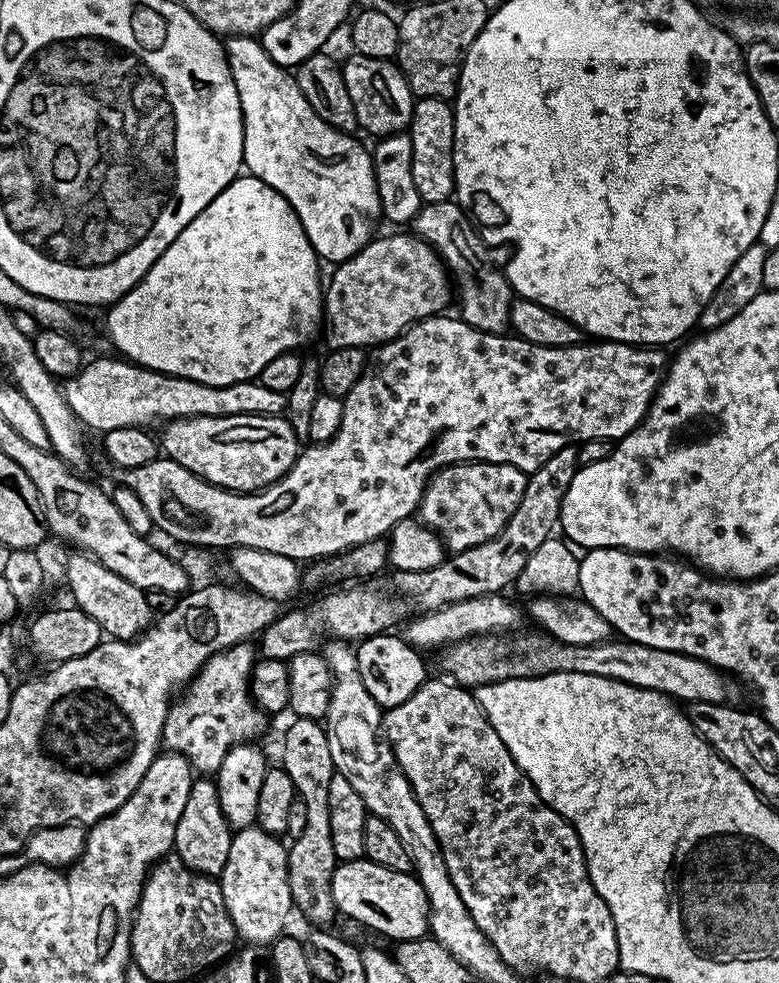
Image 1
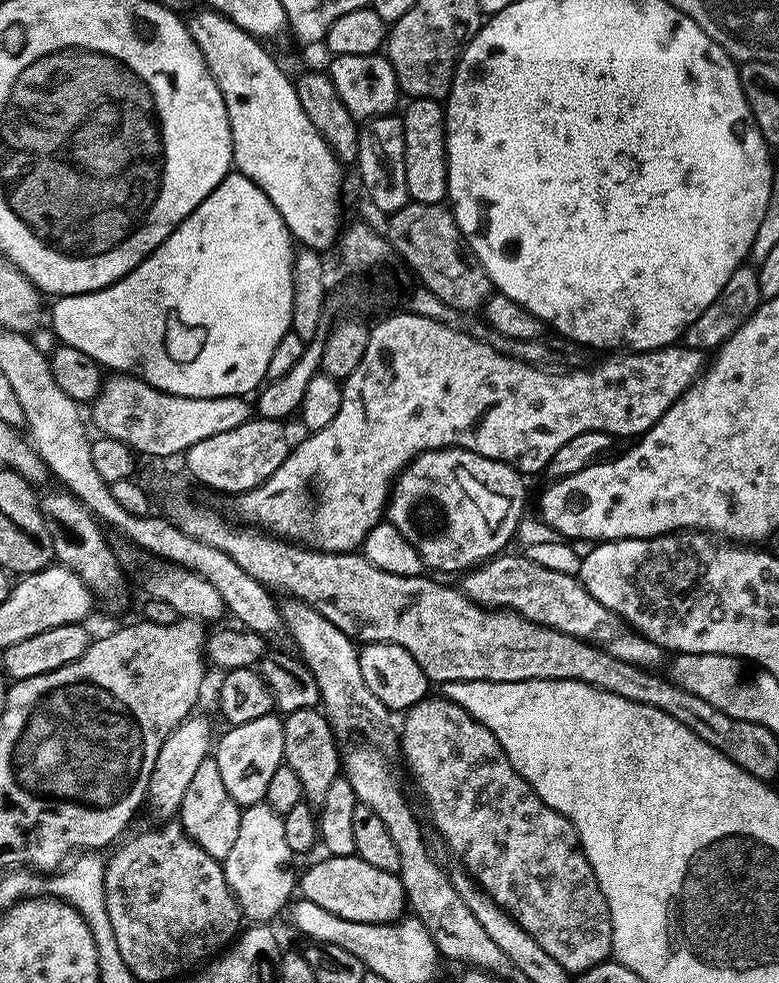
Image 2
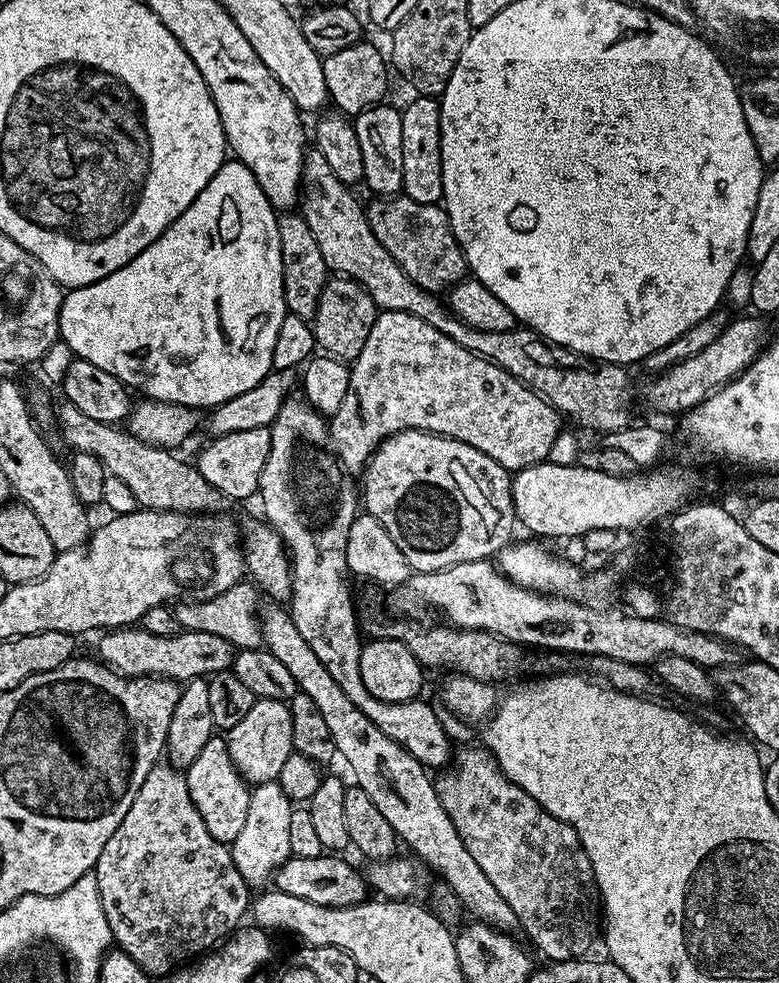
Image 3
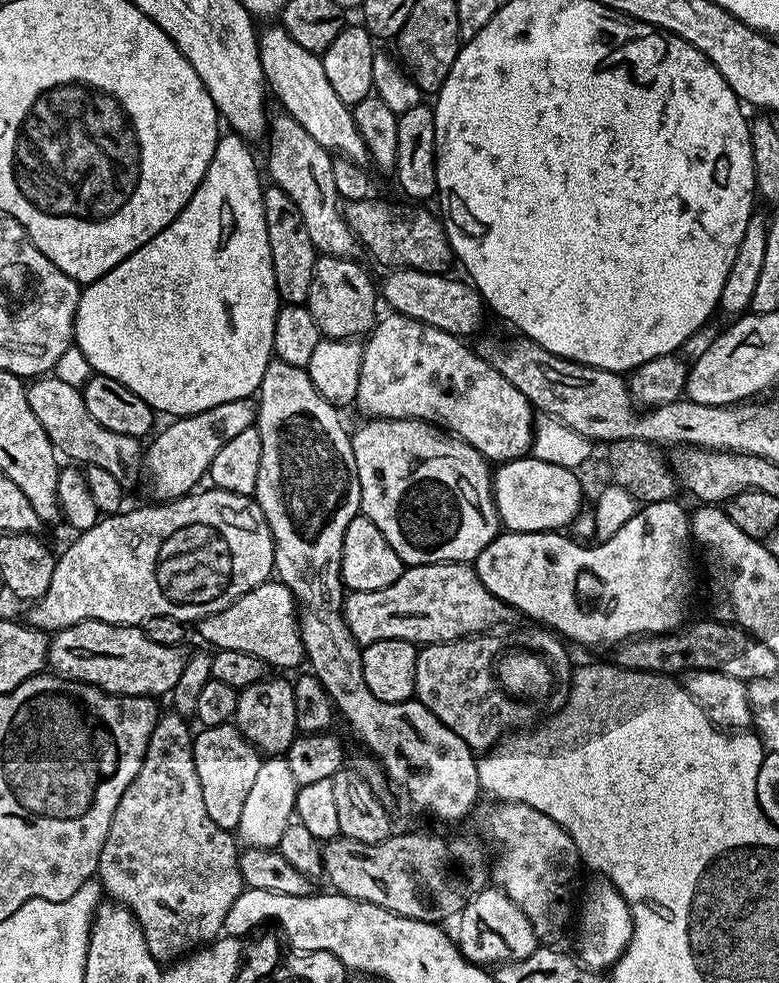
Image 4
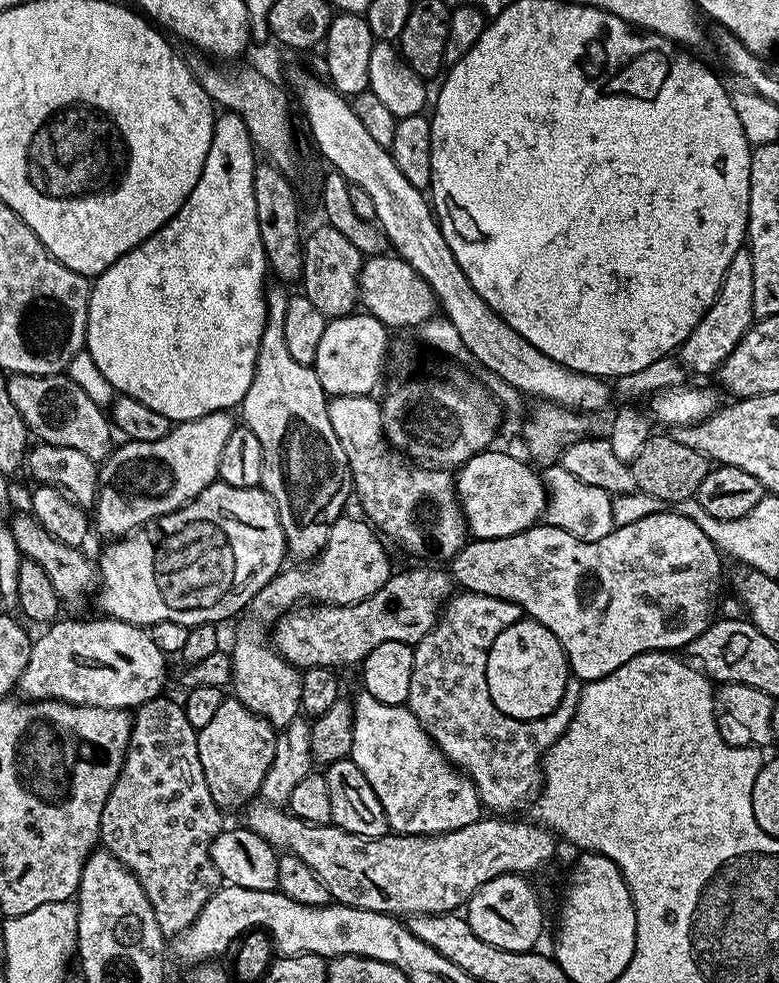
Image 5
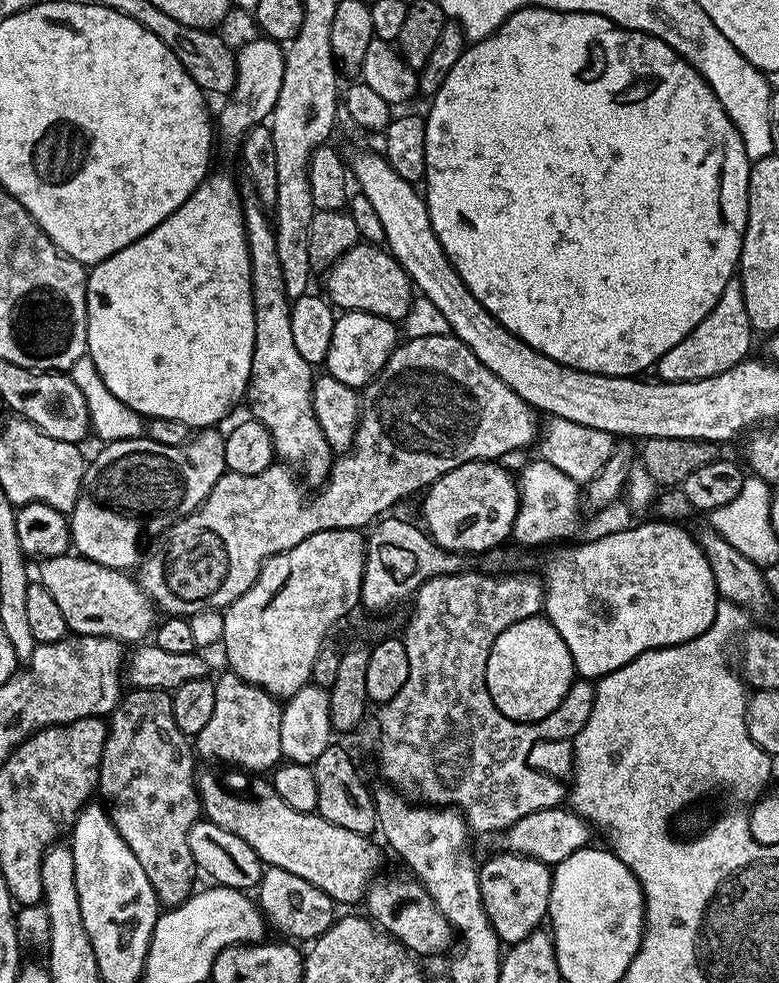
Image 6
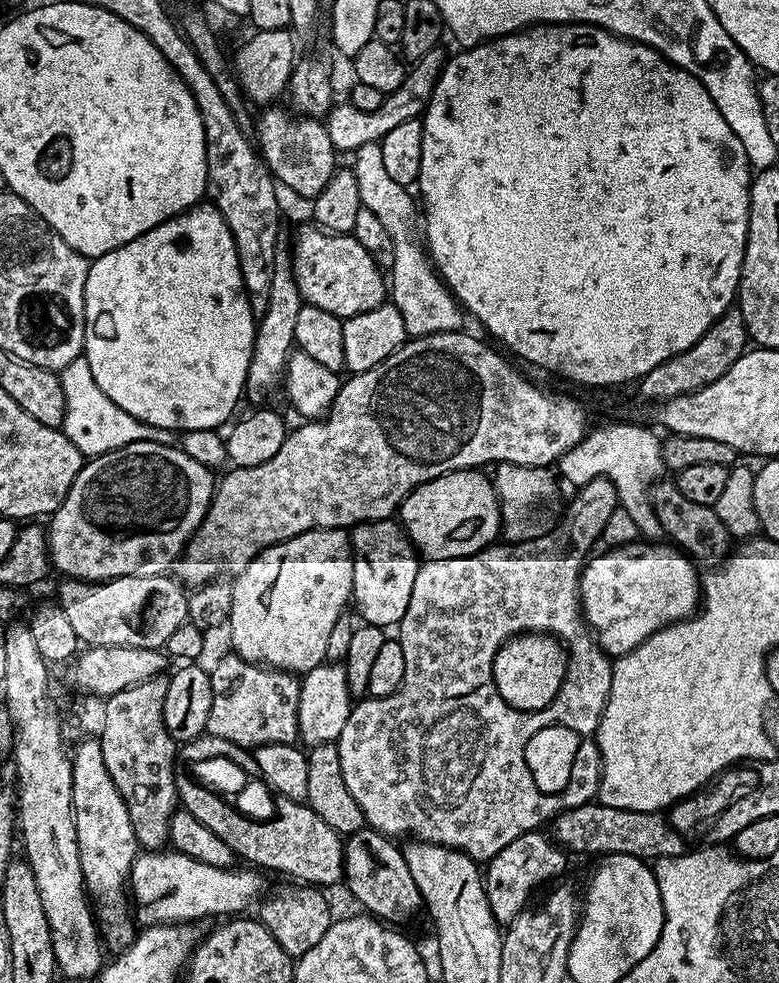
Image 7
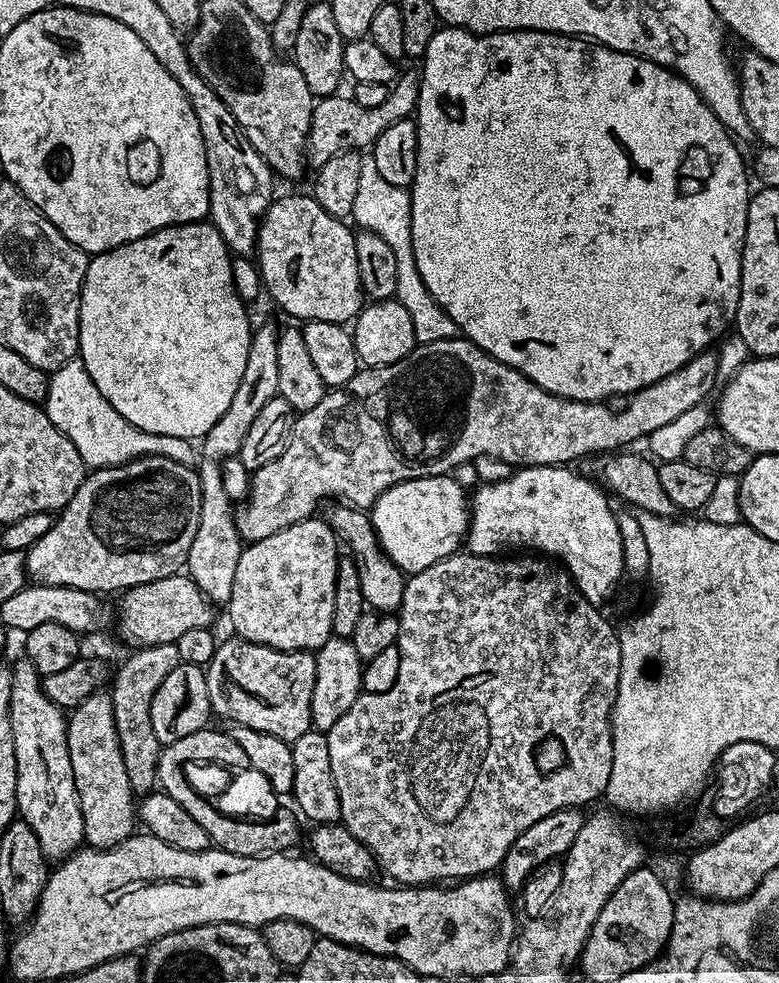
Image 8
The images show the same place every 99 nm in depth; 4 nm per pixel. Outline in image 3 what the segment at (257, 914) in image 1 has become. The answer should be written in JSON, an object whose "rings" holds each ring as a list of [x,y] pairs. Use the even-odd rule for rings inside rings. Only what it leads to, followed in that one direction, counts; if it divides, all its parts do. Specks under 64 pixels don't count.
{"rings":[[[279,782],[255,785],[251,793],[250,810],[246,810],[246,822],[230,847],[234,866],[238,866],[238,874],[242,874],[242,878],[249,886],[256,886],[266,883],[267,880],[269,883],[292,855],[289,831],[294,804],[282,790]]]}

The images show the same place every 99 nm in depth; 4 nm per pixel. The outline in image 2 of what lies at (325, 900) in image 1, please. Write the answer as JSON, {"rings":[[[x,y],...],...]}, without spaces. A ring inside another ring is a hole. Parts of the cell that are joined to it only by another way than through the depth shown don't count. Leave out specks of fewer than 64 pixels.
{"rings":[[[319,707],[306,710],[294,710],[283,717],[284,721],[284,763],[298,774],[302,782],[304,800],[312,806],[326,802],[326,793],[334,778],[342,774],[342,748],[339,748],[338,737],[332,723]]]}

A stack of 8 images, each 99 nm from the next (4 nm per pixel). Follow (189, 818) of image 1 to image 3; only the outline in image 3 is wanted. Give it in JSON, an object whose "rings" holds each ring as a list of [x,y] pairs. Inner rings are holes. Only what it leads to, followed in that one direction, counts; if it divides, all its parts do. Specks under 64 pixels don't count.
{"rings":[[[213,735],[206,746],[202,746],[202,752],[186,770],[186,786],[198,814],[202,814],[202,822],[206,822],[206,830],[210,830],[218,842],[231,845],[246,822],[246,810],[250,810],[252,793],[248,781],[234,766],[228,753],[227,739],[223,735]]]}

